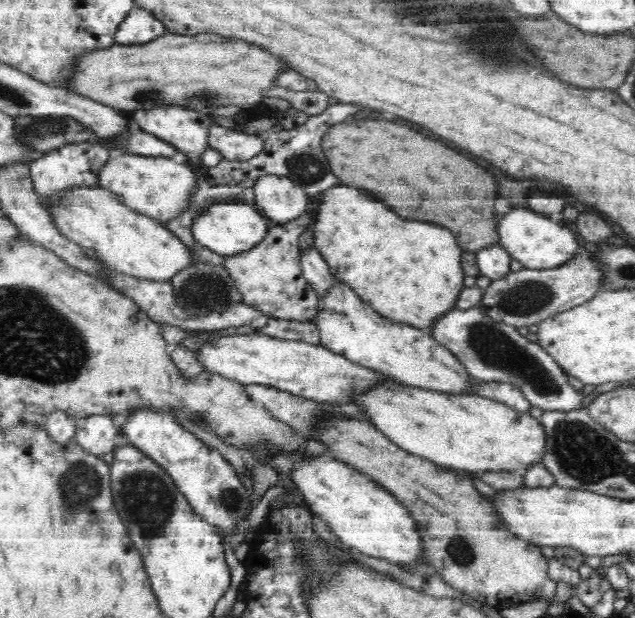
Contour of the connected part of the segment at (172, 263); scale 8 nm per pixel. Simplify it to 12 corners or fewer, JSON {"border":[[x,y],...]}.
{"border":[[79,186],[49,213],[103,266],[168,281],[193,263],[165,222]]}

